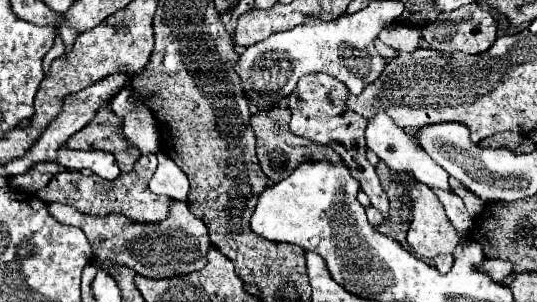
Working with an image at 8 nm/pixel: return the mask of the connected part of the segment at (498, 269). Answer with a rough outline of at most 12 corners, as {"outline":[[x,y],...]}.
{"outline":[[483,260],[481,270],[495,282],[511,274],[507,260]]}

